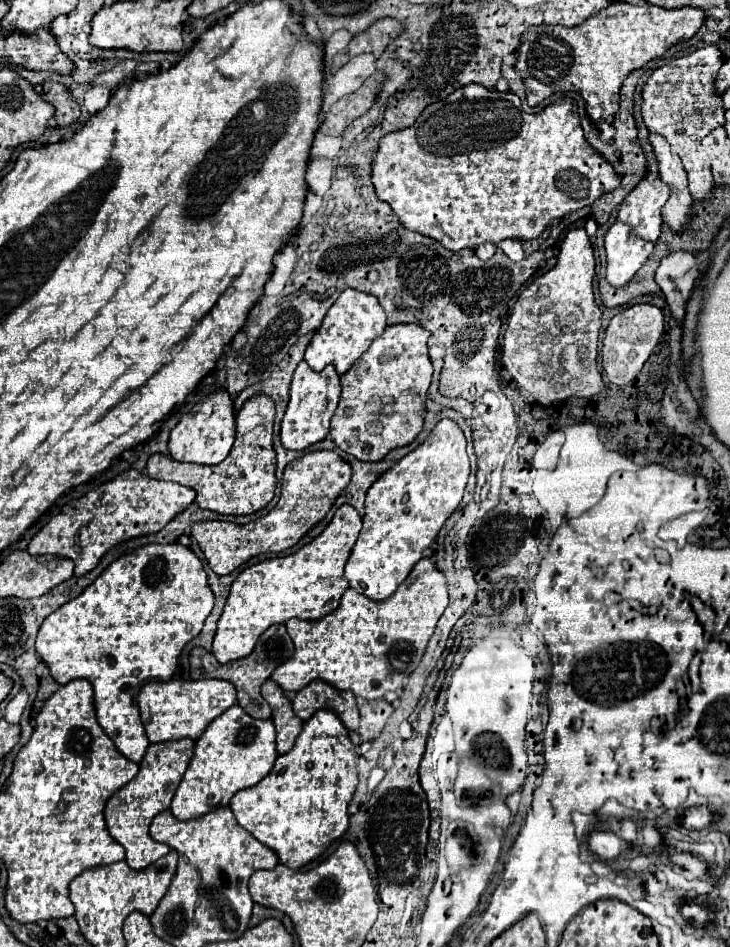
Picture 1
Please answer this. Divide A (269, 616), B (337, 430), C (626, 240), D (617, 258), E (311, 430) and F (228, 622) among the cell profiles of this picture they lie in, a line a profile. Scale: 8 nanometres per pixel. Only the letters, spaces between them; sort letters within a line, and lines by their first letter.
A F
B
C D
E

